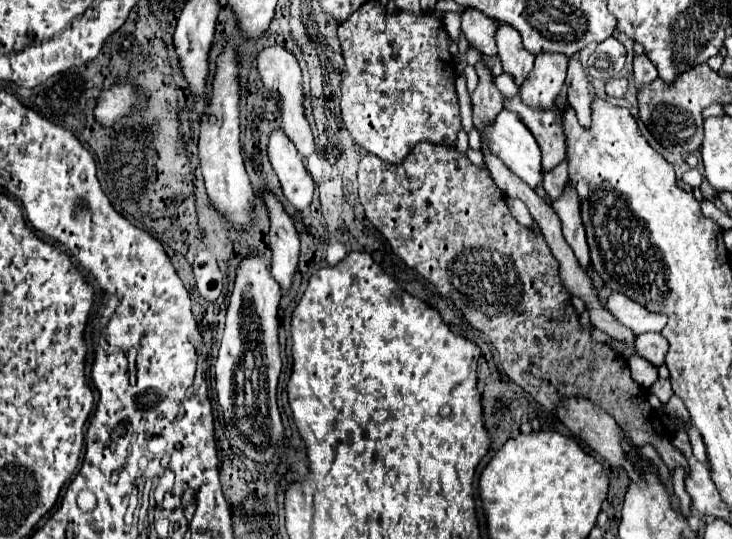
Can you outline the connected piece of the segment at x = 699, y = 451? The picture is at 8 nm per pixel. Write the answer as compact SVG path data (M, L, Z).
M689 428L689 436L691 436L691 446L693 446L693 456L697 460L701 460L703 464L709 466L709 458L707 458L707 450L705 450L705 444L701 440L701 434L697 428Z

